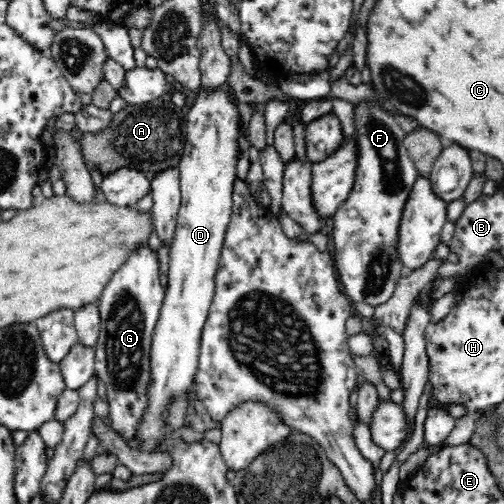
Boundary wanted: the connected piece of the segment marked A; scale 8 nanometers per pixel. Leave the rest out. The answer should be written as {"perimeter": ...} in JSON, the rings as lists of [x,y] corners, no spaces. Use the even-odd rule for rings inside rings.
{"perimeter":[[[175,96],[158,97],[139,107],[127,105],[117,114],[106,129],[98,132],[77,132],[80,151],[88,170],[98,170],[102,175],[126,167],[140,172],[159,173],[178,166],[186,146],[187,109]]]}

